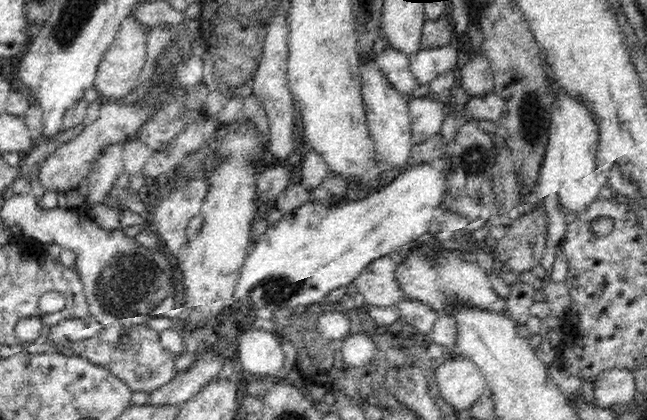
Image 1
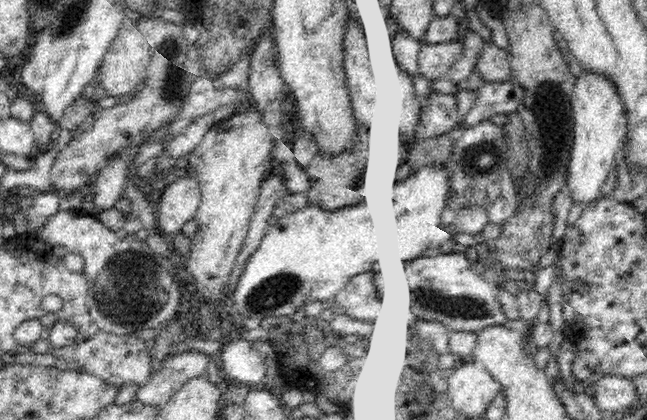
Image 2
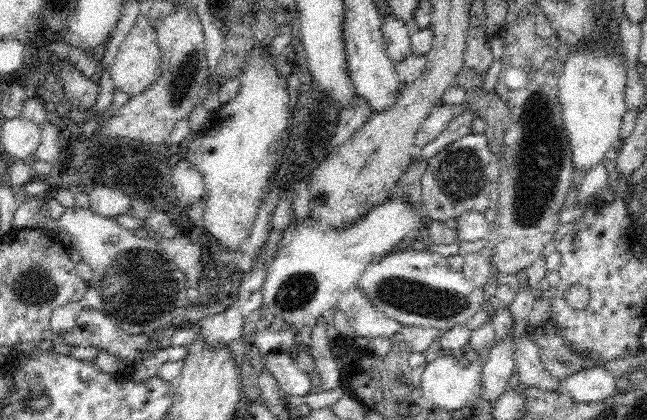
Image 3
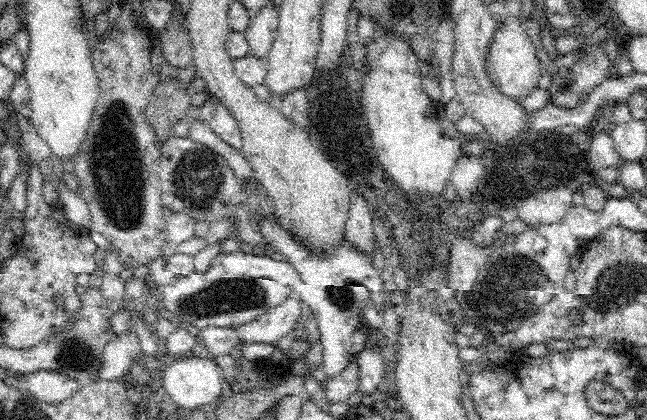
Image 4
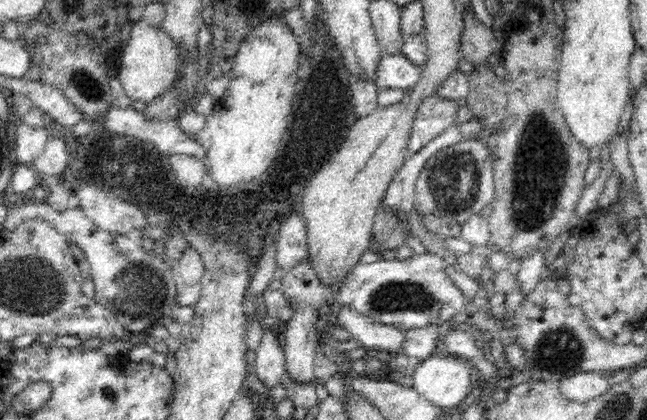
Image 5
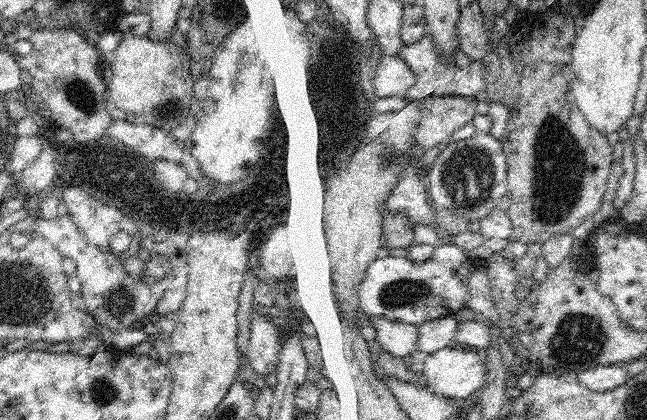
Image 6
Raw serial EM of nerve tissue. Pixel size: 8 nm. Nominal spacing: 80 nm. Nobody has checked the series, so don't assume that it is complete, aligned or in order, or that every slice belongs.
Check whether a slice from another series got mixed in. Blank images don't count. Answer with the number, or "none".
none

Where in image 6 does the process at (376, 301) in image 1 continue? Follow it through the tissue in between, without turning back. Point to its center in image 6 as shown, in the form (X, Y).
(398, 339)

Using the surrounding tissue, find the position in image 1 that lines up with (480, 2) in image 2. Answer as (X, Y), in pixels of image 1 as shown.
(464, 10)

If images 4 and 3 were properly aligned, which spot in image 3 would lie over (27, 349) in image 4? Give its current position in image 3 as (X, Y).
(611, 349)

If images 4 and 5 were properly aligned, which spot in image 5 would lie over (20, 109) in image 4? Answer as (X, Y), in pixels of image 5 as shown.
(634, 109)

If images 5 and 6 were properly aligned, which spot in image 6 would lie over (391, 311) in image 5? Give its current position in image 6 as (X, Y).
(404, 304)

